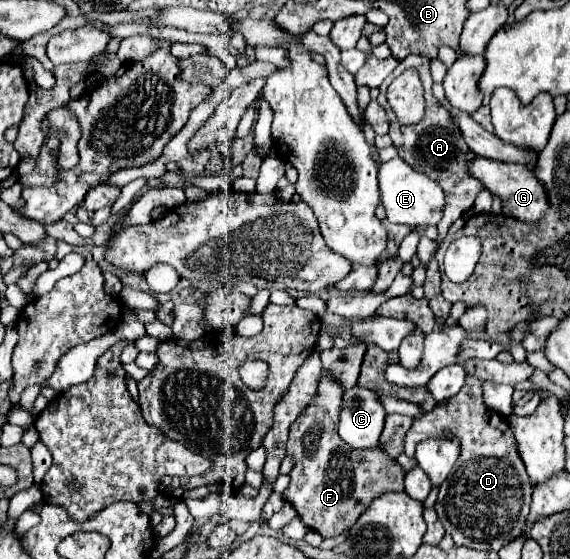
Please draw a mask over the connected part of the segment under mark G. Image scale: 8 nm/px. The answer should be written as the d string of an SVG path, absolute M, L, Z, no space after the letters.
M477 157L471 163L471 171L473 171L473 177L481 179L481 183L491 193L501 197L501 201L503 201L503 215L509 215L513 219L527 221L527 223L539 223L543 219L545 211L549 209L549 199L547 199L545 185L525 165L501 163L501 161L491 161L491 159Z

